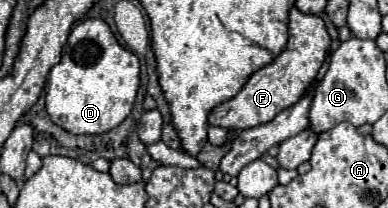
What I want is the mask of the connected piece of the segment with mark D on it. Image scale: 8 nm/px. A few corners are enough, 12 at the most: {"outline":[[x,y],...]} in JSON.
{"outline":[[79,22],[47,78],[45,108],[71,134],[131,112],[139,58],[107,22]]}

